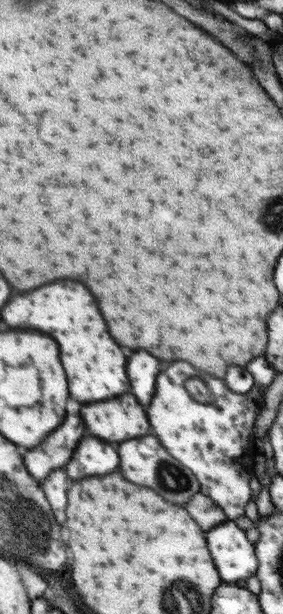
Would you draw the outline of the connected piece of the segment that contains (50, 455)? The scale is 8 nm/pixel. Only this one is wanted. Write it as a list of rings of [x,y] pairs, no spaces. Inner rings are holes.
[[[69,414],[63,426],[57,428],[53,434],[49,434],[47,440],[43,440],[39,446],[23,453],[30,475],[43,480],[53,470],[63,468],[69,462],[83,434],[85,434],[85,428],[81,426],[79,414]]]

